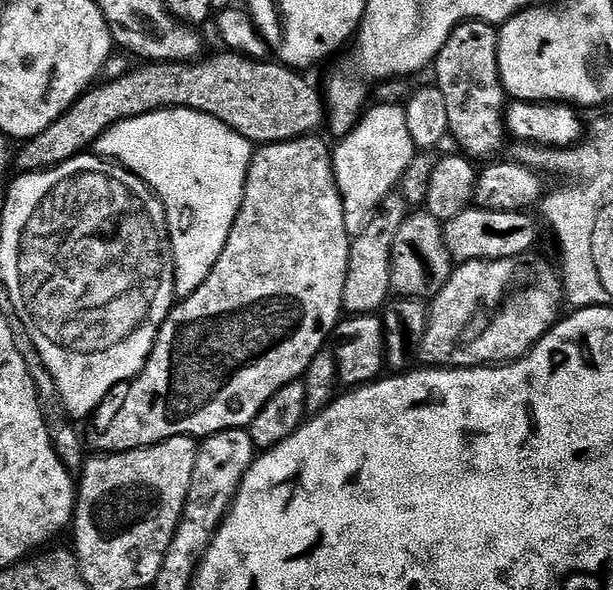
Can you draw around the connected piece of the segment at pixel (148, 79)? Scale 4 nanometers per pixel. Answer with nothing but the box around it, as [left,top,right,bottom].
[18,50,328,173]

